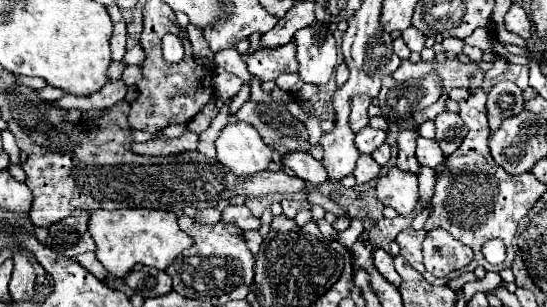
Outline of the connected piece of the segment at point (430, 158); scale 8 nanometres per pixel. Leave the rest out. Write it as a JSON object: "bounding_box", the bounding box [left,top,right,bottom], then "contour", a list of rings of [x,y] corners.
{"bounding_box":[416,137,444,169],"contour":[[[418,137],[418,147],[416,147],[416,157],[420,161],[420,165],[426,165],[430,169],[440,169],[440,165],[444,163],[444,153],[438,147],[438,143],[434,139],[424,139]]]}

